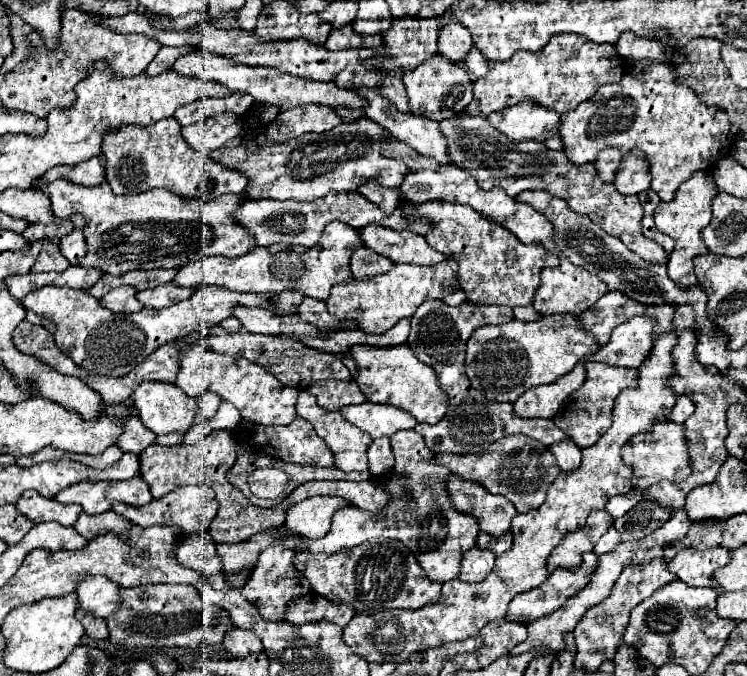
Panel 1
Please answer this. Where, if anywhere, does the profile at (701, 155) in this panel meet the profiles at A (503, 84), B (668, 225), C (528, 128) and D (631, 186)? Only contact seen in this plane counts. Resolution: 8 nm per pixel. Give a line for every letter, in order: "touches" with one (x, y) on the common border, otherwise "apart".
A: touches (595, 92)
B: touches (682, 183)
C: touches (558, 123)
D: touches (647, 161)

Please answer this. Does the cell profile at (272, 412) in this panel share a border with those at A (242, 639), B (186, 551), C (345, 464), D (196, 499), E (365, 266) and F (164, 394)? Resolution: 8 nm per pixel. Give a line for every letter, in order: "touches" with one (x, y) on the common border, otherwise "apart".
A: apart
B: apart
C: touches (295, 404)
D: apart
E: apart
F: touches (184, 391)

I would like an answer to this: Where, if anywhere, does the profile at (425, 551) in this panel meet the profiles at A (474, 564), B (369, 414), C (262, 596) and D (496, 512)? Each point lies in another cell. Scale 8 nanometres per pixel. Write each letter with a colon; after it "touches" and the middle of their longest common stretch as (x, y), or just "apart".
A: touches (461, 560)
B: touches (401, 430)
C: touches (288, 547)
D: touches (459, 509)

